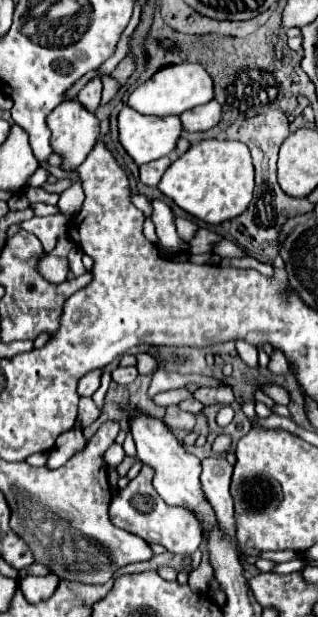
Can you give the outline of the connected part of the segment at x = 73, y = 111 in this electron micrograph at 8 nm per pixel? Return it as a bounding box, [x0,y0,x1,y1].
[49,101,99,171]

